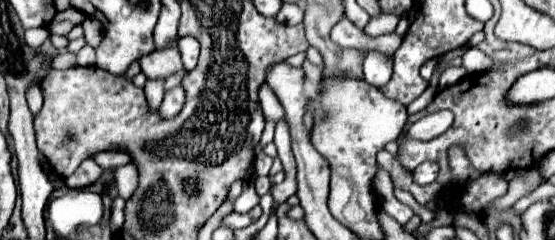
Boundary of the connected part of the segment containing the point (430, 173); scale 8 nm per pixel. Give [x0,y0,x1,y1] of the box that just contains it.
[412,162,438,184]

